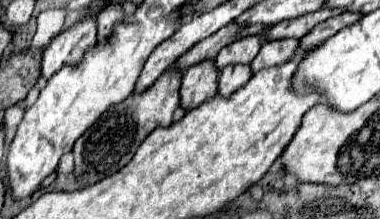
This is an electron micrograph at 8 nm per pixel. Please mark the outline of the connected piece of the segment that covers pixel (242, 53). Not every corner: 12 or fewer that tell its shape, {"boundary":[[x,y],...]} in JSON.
{"boundary":[[246,36],[222,48],[216,68],[250,64],[260,52],[260,38]]}

